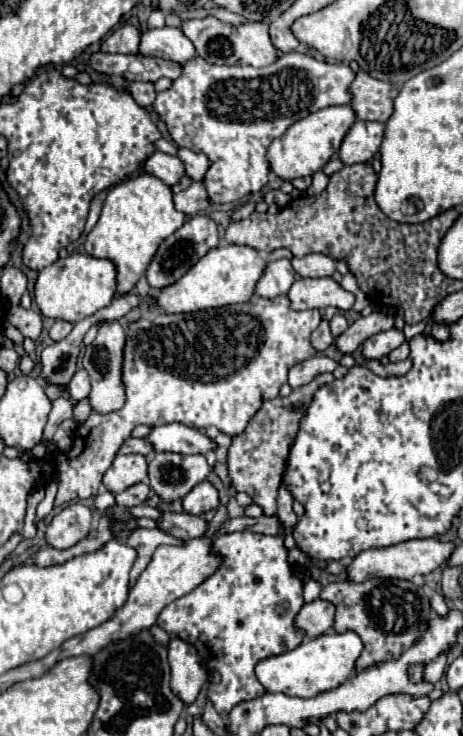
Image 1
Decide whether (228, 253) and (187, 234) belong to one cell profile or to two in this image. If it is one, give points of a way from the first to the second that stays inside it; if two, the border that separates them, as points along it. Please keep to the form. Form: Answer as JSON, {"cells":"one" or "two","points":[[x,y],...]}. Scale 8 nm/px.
{"cells":"two","points":[[156,294],[161,290],[168,289],[169,286],[184,278],[185,274],[209,250],[218,246]]}

